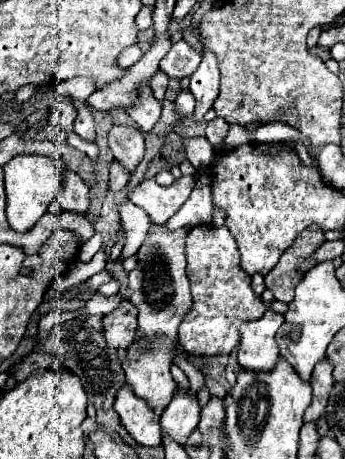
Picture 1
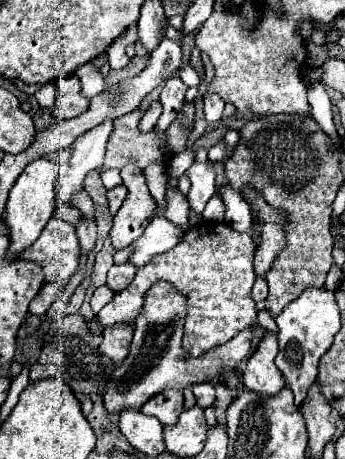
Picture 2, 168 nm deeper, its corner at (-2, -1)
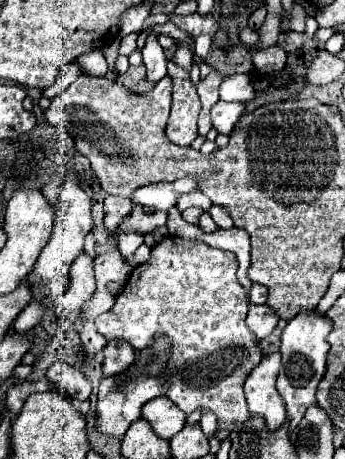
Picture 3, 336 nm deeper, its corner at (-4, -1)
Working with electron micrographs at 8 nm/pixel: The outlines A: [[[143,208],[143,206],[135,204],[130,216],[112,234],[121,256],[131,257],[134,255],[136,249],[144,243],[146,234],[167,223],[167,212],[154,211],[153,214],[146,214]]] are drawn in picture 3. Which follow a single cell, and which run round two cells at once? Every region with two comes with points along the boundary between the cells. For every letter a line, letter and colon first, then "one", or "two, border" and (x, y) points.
A: two, border (144, 235), (137, 230), (125, 230), (117, 237), (116, 241)

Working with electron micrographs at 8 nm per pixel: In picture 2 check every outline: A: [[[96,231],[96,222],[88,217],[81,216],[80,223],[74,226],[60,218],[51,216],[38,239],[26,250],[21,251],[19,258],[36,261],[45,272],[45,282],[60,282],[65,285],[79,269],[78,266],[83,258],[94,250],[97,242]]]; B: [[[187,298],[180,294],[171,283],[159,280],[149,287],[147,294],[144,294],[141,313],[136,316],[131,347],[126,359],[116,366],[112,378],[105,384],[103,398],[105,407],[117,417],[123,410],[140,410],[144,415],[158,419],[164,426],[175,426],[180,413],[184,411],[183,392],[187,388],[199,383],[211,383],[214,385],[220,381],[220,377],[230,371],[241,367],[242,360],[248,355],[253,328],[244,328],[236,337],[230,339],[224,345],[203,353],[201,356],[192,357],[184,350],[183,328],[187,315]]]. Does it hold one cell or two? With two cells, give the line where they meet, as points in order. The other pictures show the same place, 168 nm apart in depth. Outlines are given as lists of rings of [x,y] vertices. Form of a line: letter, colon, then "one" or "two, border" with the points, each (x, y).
A: two, border (75, 226), (79, 242), (82, 258)
B: two, border (182, 392), (177, 389), (161, 390), (154, 394), (140, 409)

